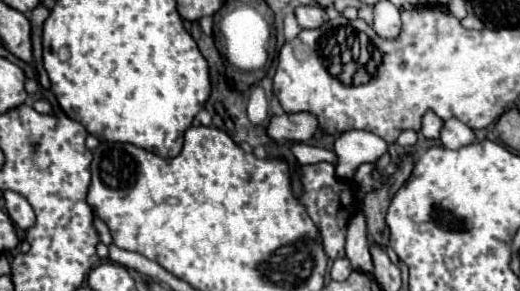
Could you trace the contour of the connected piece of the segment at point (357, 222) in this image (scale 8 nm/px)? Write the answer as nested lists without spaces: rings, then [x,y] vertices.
[[[357,212],[349,222],[345,252],[347,252],[347,258],[351,260],[353,270],[373,274],[373,260],[371,260],[371,252],[369,252],[363,212]]]

